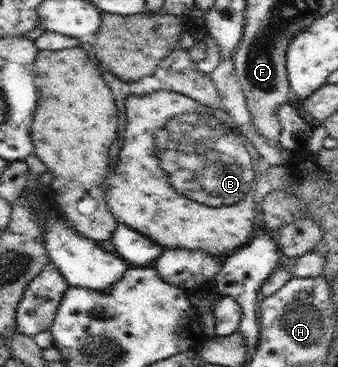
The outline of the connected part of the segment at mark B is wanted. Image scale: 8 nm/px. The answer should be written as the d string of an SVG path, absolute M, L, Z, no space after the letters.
M163 89L148 95L130 95L126 99L126 115L124 145L113 173L107 177L108 194L105 195L110 213L117 221L134 225L132 229L164 249L204 249L213 256L230 257L246 245L252 239L252 229L259 218L258 204L251 192L256 190L256 180L264 177L265 163L250 138L240 135L242 131L232 117L218 108L204 109L182 93Z

